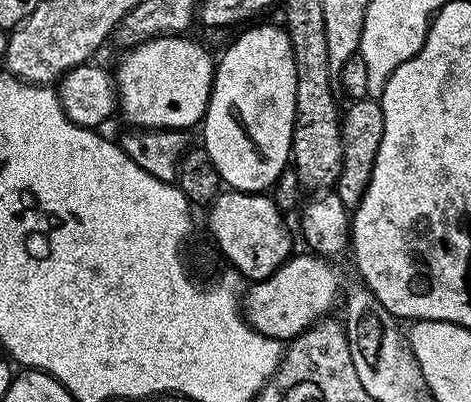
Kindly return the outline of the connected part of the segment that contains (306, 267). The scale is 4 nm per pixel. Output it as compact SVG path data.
M311 252L296 253L283 263L280 270L275 270L268 278L248 285L248 290L241 302L241 309L246 317L247 323L254 330L261 332L270 338L290 340L296 338L302 330L307 330L313 323L320 321L324 316L332 313L335 301L339 298L339 278L330 261L326 258L316 256Z

